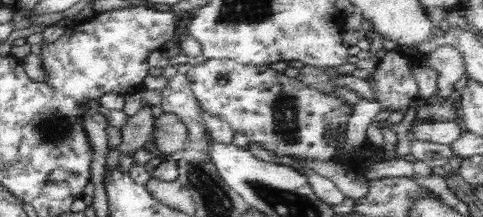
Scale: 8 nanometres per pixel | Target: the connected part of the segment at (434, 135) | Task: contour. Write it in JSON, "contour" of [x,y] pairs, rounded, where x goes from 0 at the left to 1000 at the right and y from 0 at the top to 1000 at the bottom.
{"contour":[[[880,548],[870,558],[857,553],[847,590],[847,608],[843,608],[843,631],[847,631],[847,650],[867,645],[934,673],[954,627],[957,608],[950,558]]]}

